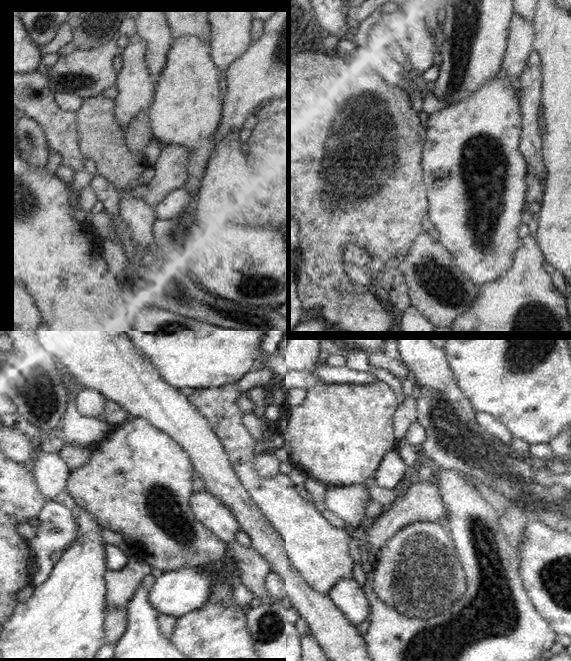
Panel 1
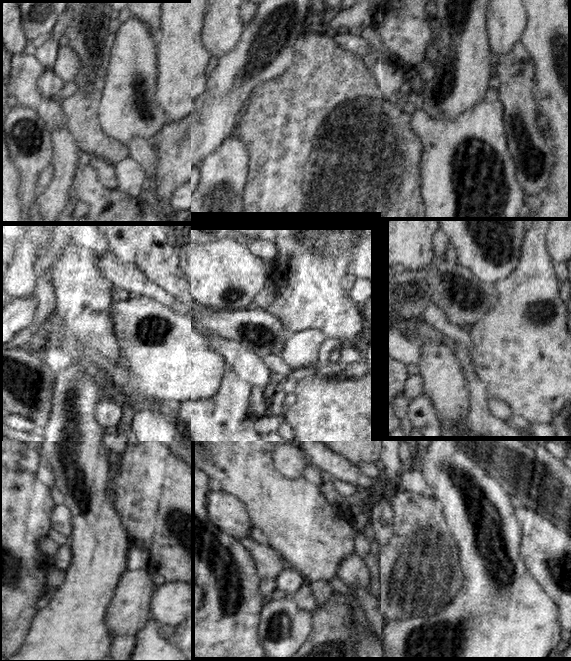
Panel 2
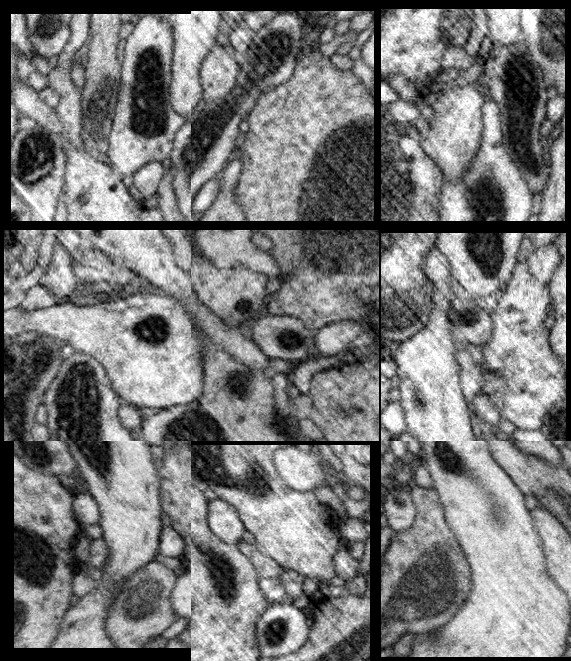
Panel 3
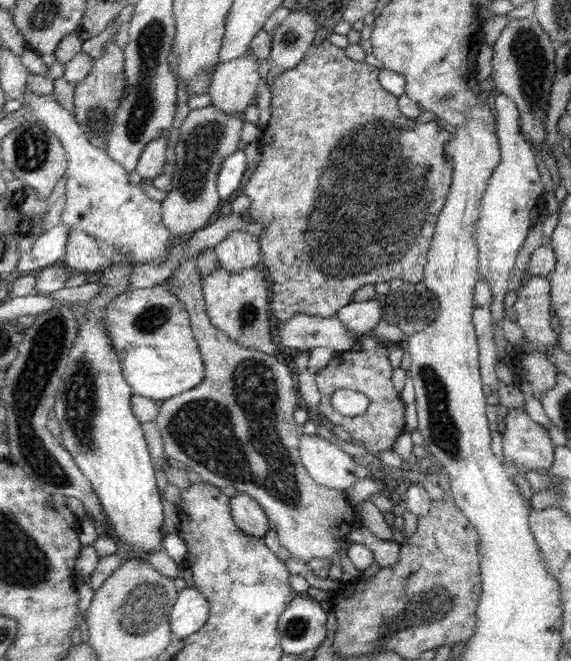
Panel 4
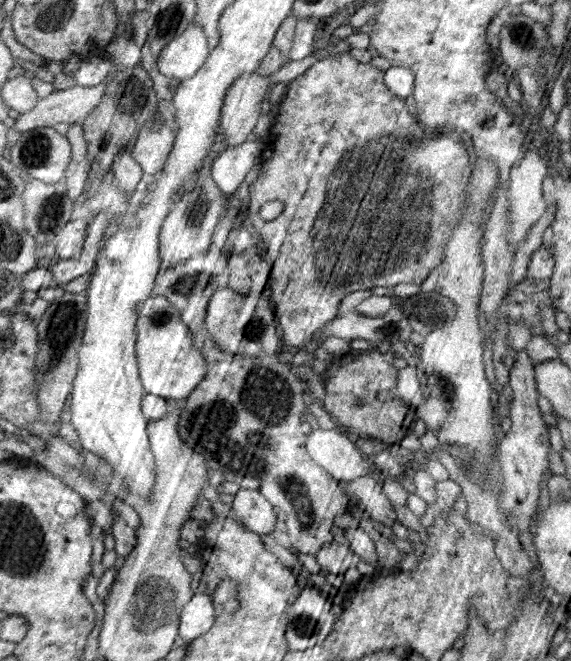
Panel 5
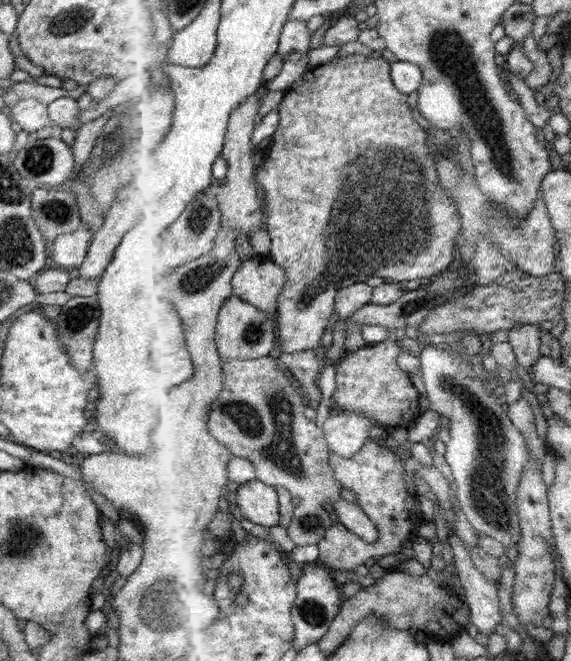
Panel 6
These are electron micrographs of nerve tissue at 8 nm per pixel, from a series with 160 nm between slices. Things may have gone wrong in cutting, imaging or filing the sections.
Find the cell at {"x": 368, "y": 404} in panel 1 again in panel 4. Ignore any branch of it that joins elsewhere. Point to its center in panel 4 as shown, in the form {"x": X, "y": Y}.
{"x": 369, "y": 372}

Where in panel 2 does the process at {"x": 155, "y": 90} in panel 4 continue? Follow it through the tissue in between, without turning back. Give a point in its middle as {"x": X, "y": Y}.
{"x": 129, "y": 107}

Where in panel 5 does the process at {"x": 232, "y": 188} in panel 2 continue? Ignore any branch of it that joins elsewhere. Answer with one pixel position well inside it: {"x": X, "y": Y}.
{"x": 249, "y": 274}

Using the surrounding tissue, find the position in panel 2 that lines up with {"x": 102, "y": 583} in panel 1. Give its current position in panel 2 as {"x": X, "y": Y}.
{"x": 99, "y": 589}

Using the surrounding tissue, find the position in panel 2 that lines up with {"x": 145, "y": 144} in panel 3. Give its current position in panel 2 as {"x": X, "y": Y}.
{"x": 138, "y": 133}

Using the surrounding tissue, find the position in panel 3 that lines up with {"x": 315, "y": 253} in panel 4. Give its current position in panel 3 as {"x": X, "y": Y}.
{"x": 313, "y": 262}

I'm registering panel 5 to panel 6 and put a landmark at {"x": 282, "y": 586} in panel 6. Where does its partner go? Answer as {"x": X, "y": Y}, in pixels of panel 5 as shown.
{"x": 283, "y": 594}

